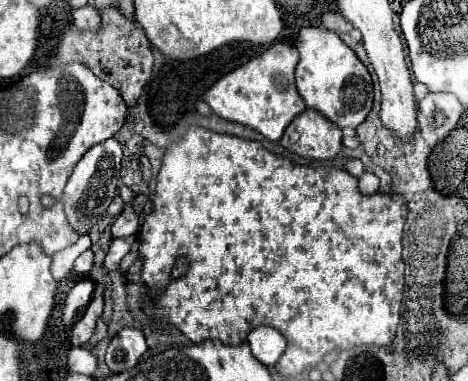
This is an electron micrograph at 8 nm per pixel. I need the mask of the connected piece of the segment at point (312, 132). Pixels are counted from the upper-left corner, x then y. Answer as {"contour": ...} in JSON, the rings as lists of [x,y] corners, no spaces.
{"contour":[[[314,109],[302,111],[286,127],[280,145],[308,159],[334,159],[342,149],[342,131]]]}

